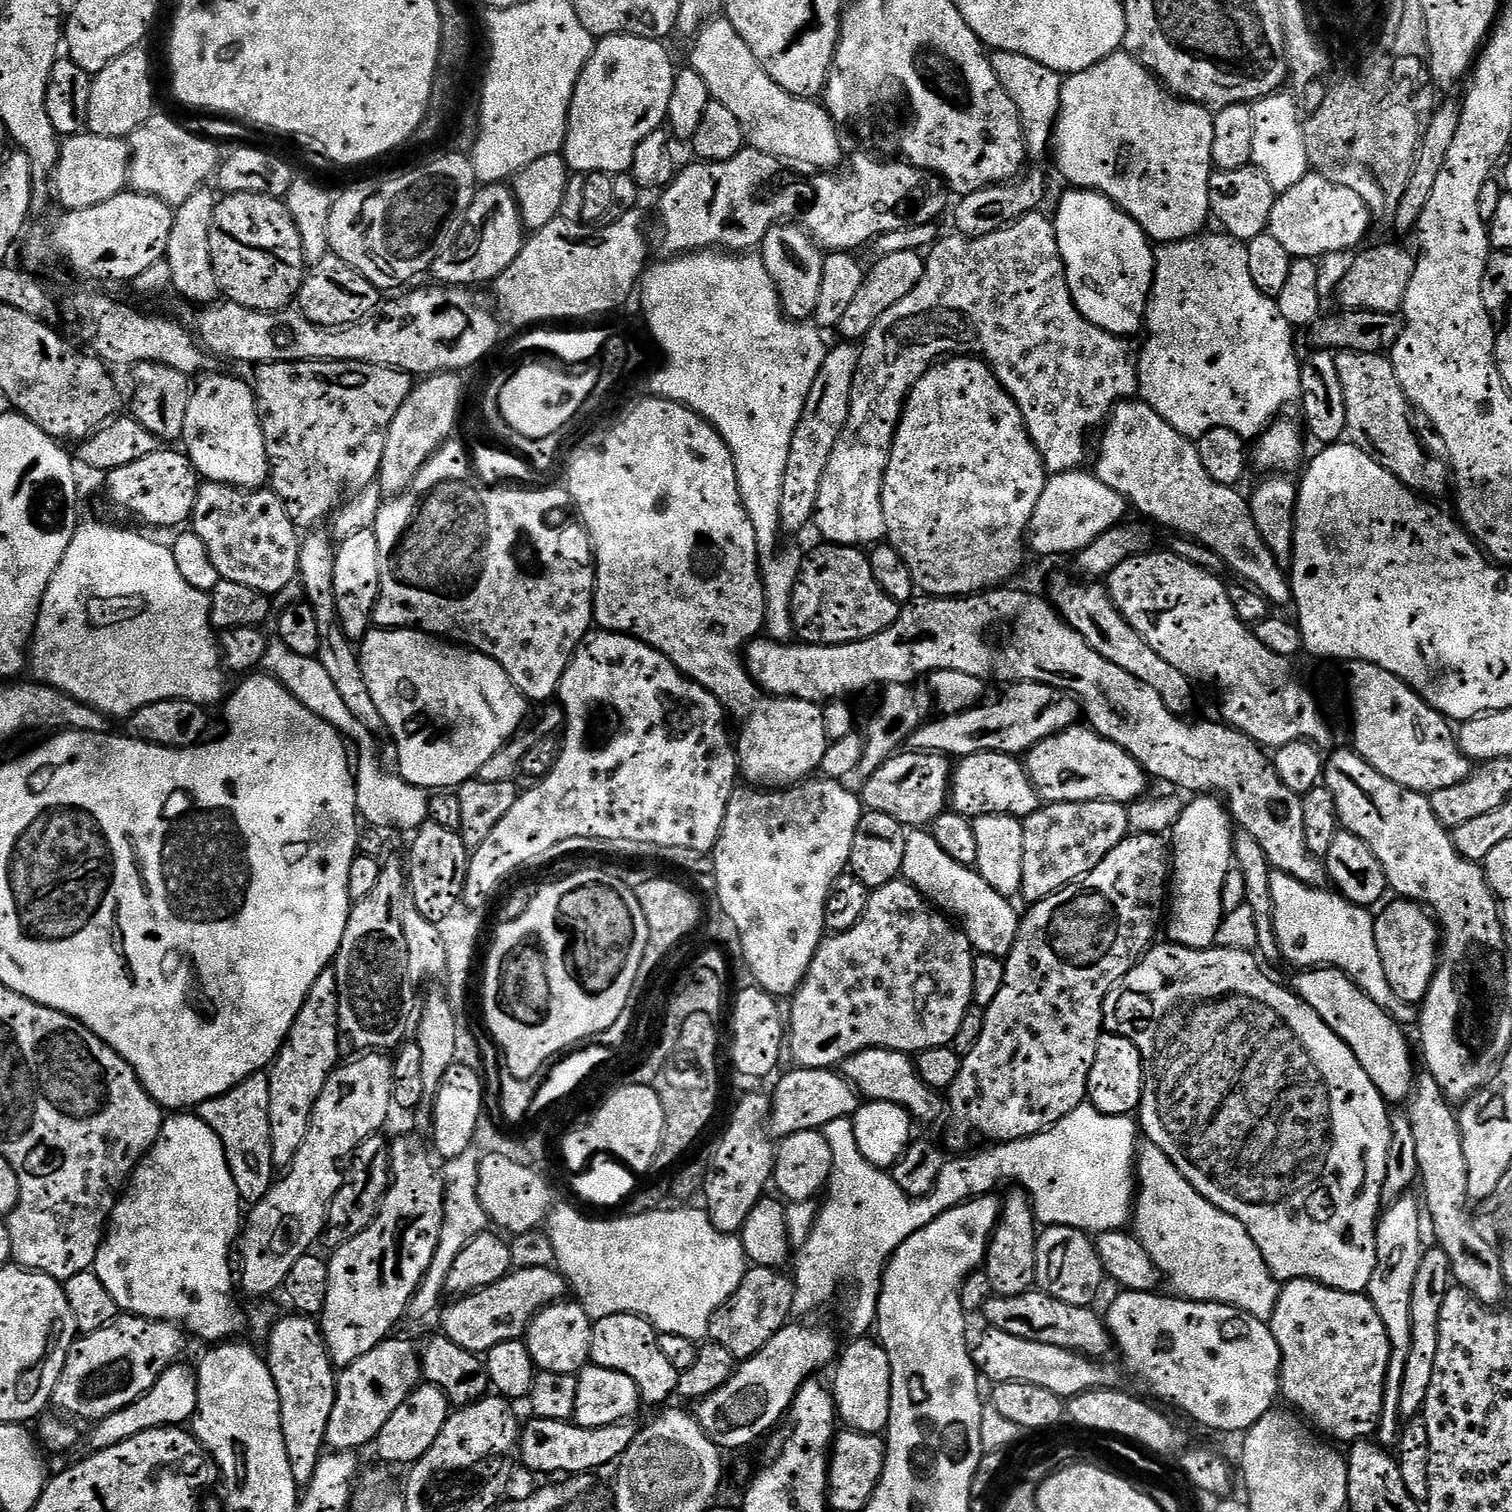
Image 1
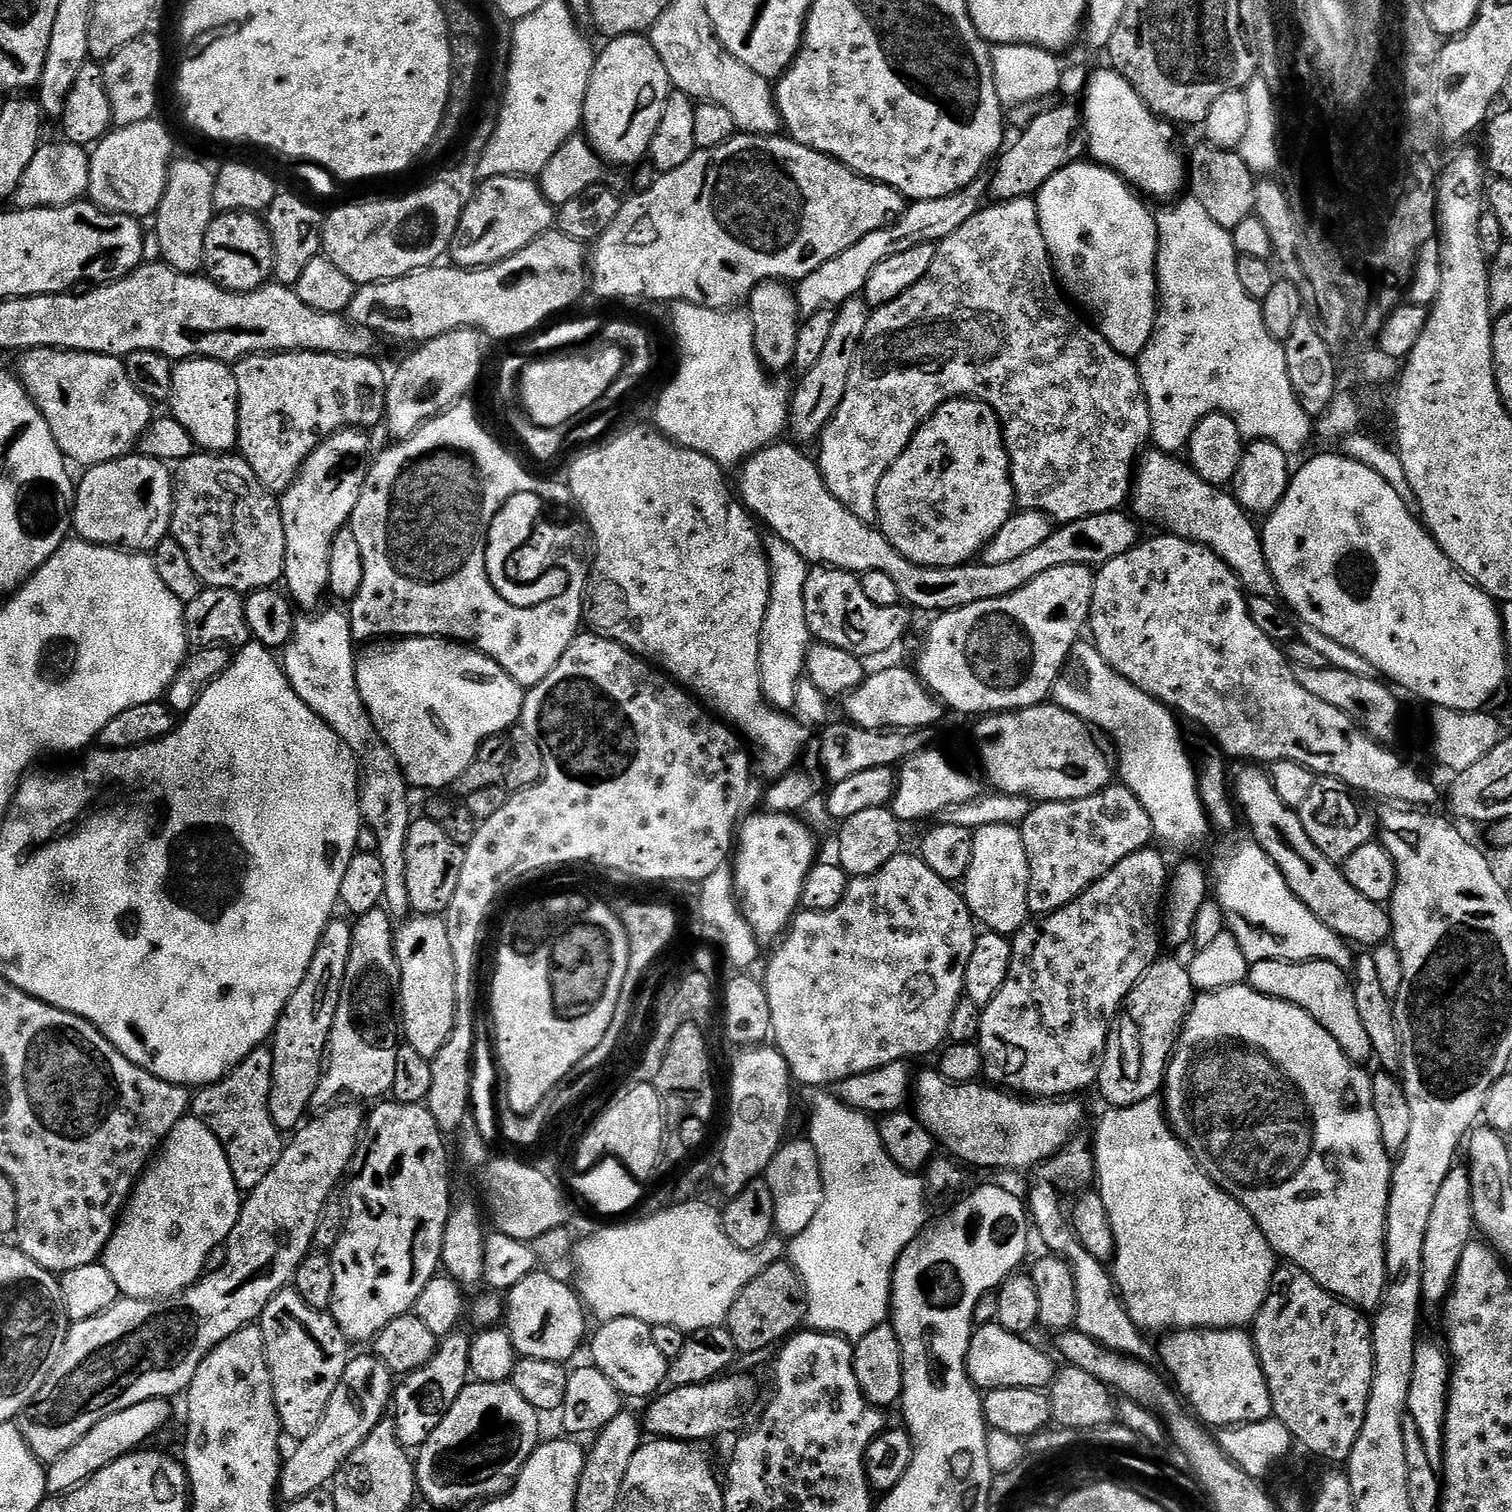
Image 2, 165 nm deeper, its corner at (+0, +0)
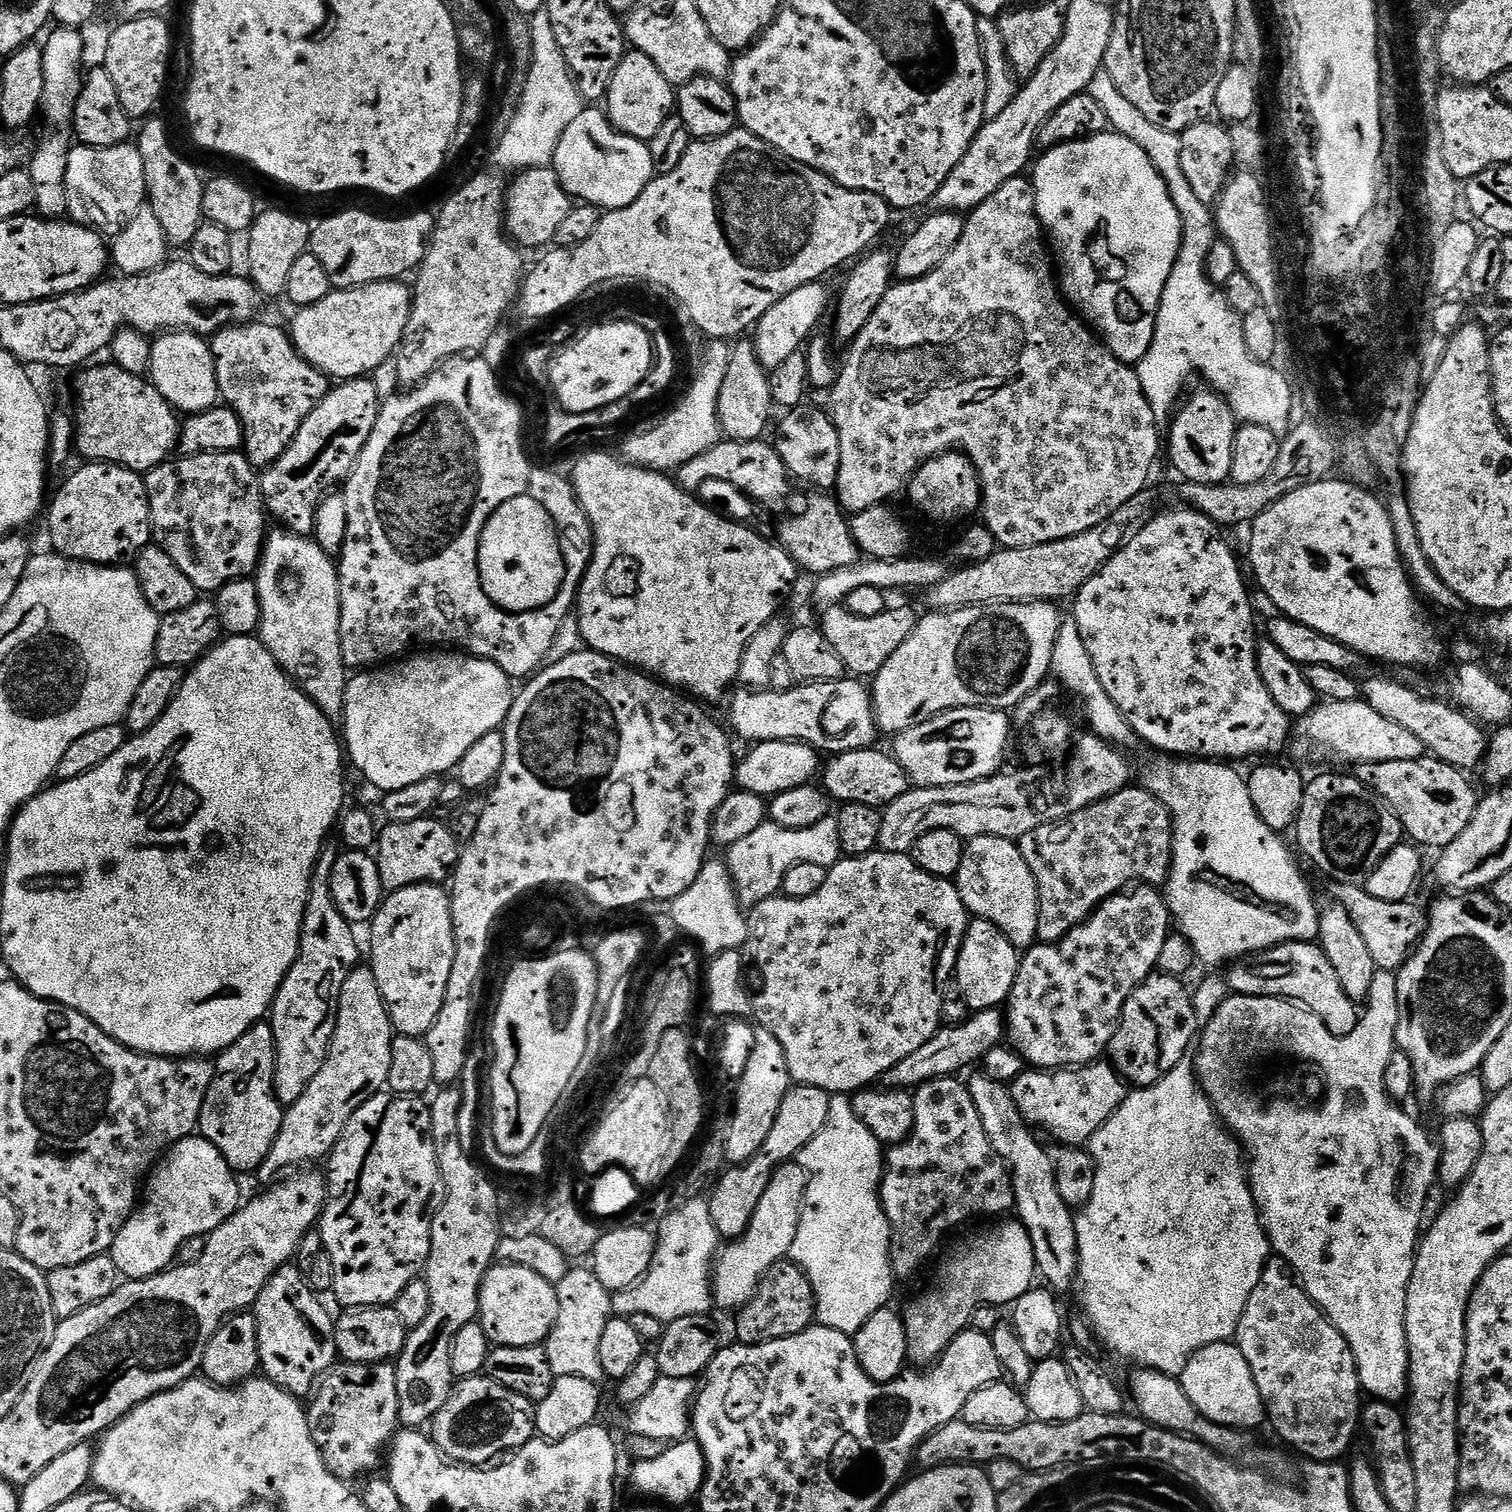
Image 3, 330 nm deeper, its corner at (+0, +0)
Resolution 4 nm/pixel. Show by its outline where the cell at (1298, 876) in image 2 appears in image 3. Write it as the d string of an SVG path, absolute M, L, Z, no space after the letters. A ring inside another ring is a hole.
M1333 883L1331 899L1340 904L1350 916L1350 922L1358 926L1358 934L1366 938L1366 946L1370 946L1370 954L1374 954L1377 969L1396 972L1416 951L1416 945L1428 928L1428 917L1425 909L1412 904L1408 900L1402 902L1382 902L1382 898L1374 898L1367 887L1359 884Z

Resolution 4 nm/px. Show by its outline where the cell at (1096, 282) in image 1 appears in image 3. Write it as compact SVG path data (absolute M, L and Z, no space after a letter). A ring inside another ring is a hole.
M1108 130L1101 136L1085 135L1081 139L1070 141L1069 144L1060 144L1056 148L1047 149L1043 155L1041 160L1039 157L1035 161L1036 173L1031 173L1030 179L1032 189L1036 192L1036 213L1047 239L1051 241L1050 248L1054 253L1055 263L1058 265L1059 287L1069 305L1095 329L1106 347L1122 363L1135 366L1139 364L1140 359L1146 354L1146 350L1150 350L1150 346L1154 342L1160 299L1164 293L1166 282L1174 270L1174 262L1178 258L1178 250L1182 242L1182 222L1178 214L1178 206L1174 206L1174 198L1170 198L1170 190L1166 186L1166 182L1162 182L1158 170L1154 170L1154 162L1150 162L1146 150L1142 150L1142 146L1134 146L1134 142L1130 142L1130 138L1120 136L1115 130Z

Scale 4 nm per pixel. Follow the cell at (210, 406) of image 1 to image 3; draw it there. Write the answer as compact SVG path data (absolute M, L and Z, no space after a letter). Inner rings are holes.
M173 330L157 335L152 340L150 382L180 414L199 414L217 407L220 400L216 360L209 341L194 332Z

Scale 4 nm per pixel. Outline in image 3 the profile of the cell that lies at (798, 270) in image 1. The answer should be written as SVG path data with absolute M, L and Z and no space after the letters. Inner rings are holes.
M744 338L737 348L731 349L726 366L726 378L722 378L722 390L718 394L718 418L720 431L729 440L759 440L768 428L768 419L774 413L770 398L769 369L758 362L755 343Z

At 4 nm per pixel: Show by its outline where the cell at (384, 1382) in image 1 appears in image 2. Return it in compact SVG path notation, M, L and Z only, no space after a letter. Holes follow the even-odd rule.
M374 1354L367 1355L360 1356L357 1360L356 1357L349 1359L346 1370L338 1382L338 1390L334 1390L334 1398L330 1398L326 1414L322 1414L322 1422L318 1422L310 1438L299 1441L289 1456L287 1453L280 1470L278 1496L281 1501L291 1502L314 1494L320 1489L327 1489L336 1479L338 1470L344 1465L346 1458L350 1458L350 1454L354 1454L354 1450L358 1450L358 1446L362 1446L362 1442L370 1438L370 1430L374 1430L374 1426L378 1426L378 1422L382 1422L389 1415L390 1405L394 1400L394 1377L379 1358Z

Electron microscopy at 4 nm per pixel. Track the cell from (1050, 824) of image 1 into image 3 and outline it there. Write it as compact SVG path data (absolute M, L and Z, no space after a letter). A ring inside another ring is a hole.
M1129 786L1110 794L1082 810L1072 812L1064 820L1054 820L1038 830L1030 830L1018 841L1022 858L1034 874L1038 886L1038 934L1041 944L1057 944L1070 930L1084 924L1092 917L1096 907L1117 892L1129 886L1164 886L1168 871L1172 869L1172 815L1168 807L1149 792L1147 787Z

